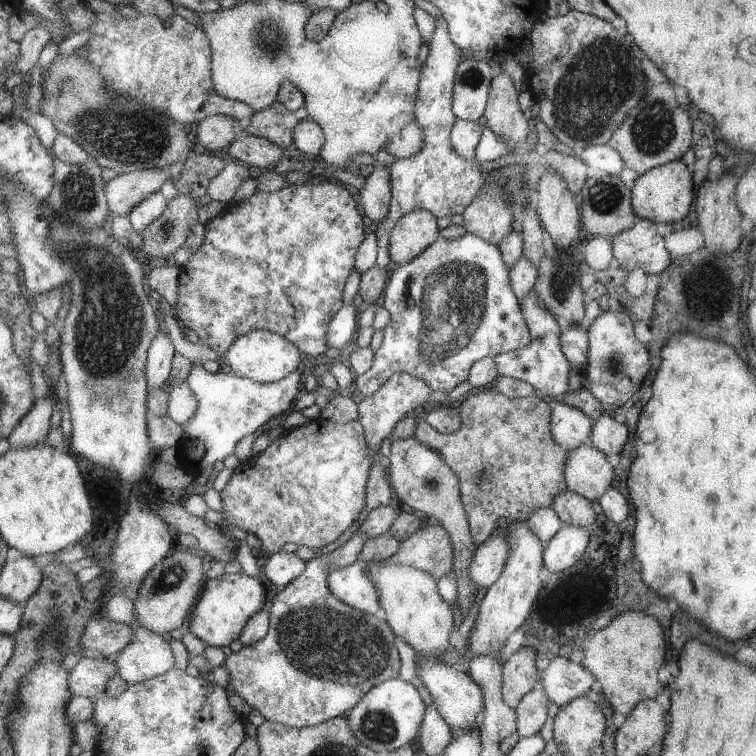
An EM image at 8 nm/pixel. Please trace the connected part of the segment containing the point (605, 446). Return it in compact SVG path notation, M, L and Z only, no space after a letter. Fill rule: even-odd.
M601 415L594 424L590 445L604 452L607 456L621 454L629 440L629 428L609 416Z

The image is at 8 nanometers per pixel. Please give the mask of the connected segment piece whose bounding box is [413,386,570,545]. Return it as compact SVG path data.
M493 386L469 392L457 407L463 418L461 430L446 435L422 417L413 437L442 452L457 473L472 537L480 545L498 532L495 528L501 527L497 524L527 521L537 509L552 508L557 495L568 489L566 467L570 452L553 438L552 408L541 396L512 399Z

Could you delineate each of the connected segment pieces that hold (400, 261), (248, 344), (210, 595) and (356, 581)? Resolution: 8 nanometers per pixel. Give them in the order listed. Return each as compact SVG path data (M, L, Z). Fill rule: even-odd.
M417 209L396 224L389 245L394 267L409 264L441 237L437 217L428 210Z
M252 329L236 340L236 343L226 352L224 361L230 366L233 374L245 377L258 383L273 384L297 371L305 364L305 354L290 340L273 331Z
M223 573L214 579L206 580L199 596L199 600L197 600L188 621L189 630L201 640L207 642L207 644L222 647L229 646L233 640L240 638L248 620L263 608L265 600L267 600L267 590L265 590L265 586L261 584L261 580L258 580L257 577L251 577L244 573Z
M359 561L343 568L333 569L328 576L328 585L339 600L373 615L382 607L380 593L371 576L366 573L364 565Z

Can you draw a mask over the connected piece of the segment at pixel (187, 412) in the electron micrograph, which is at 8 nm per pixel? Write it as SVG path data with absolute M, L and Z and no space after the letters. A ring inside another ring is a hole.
M176 380L176 386L170 392L169 406L168 416L182 427L194 419L200 401L187 380Z

